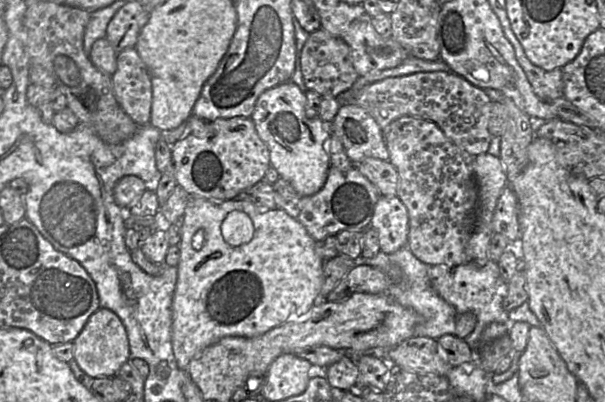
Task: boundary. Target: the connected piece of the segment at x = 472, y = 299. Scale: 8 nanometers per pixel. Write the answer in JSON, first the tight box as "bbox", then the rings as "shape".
{"bbox":[429,261,541,354],"shape":[[[489,261],[483,266],[473,262],[457,266],[433,265],[429,268],[429,278],[433,289],[456,309],[458,315],[465,312],[475,314],[477,318],[475,328],[464,340],[476,354],[481,348],[481,333],[490,323],[523,321],[531,326],[541,327],[541,323],[530,309],[528,301],[510,312],[503,308],[503,300],[508,294],[508,284],[503,280],[496,262]]]}

